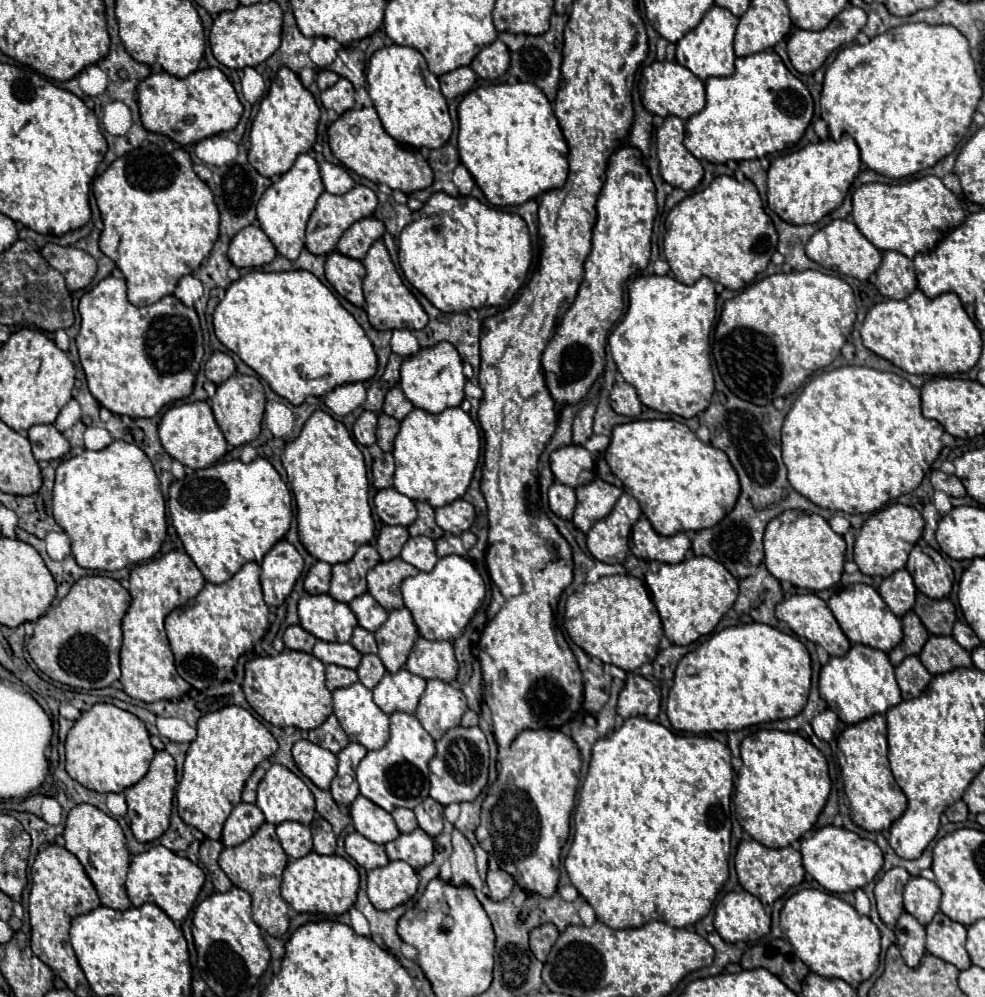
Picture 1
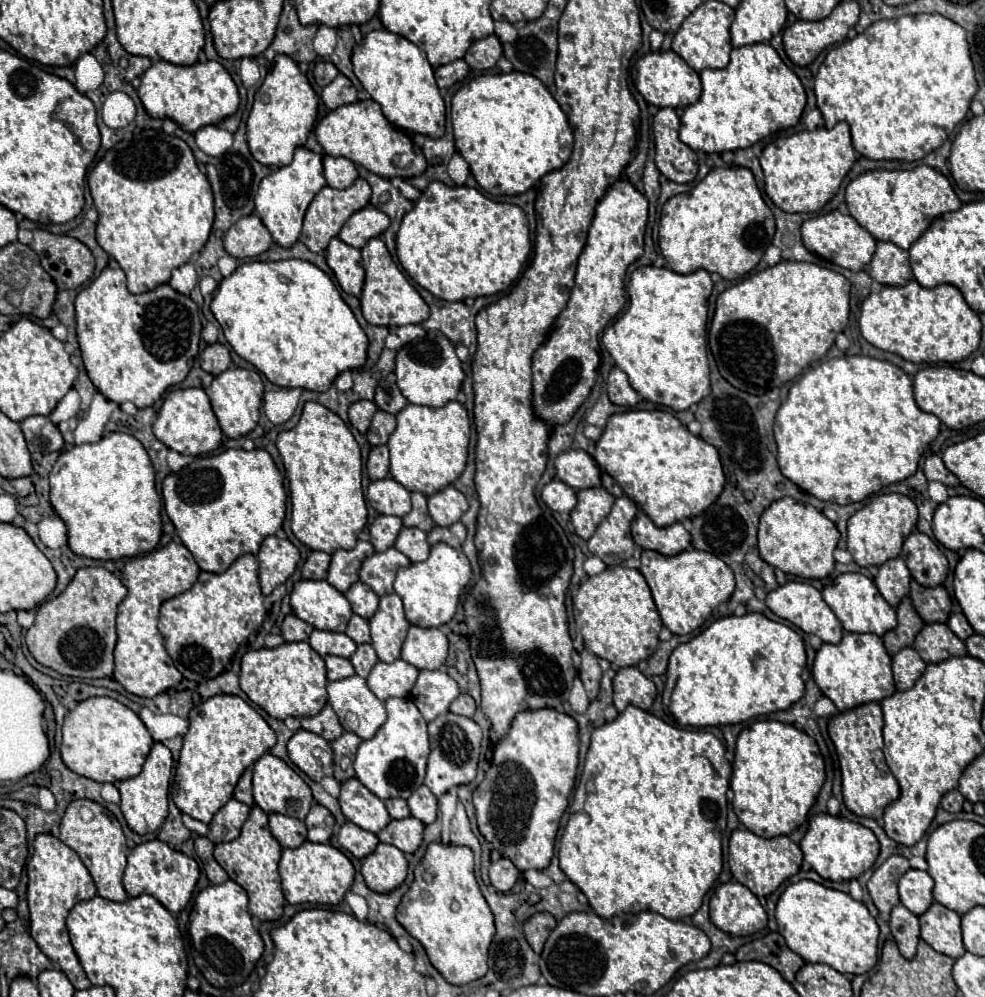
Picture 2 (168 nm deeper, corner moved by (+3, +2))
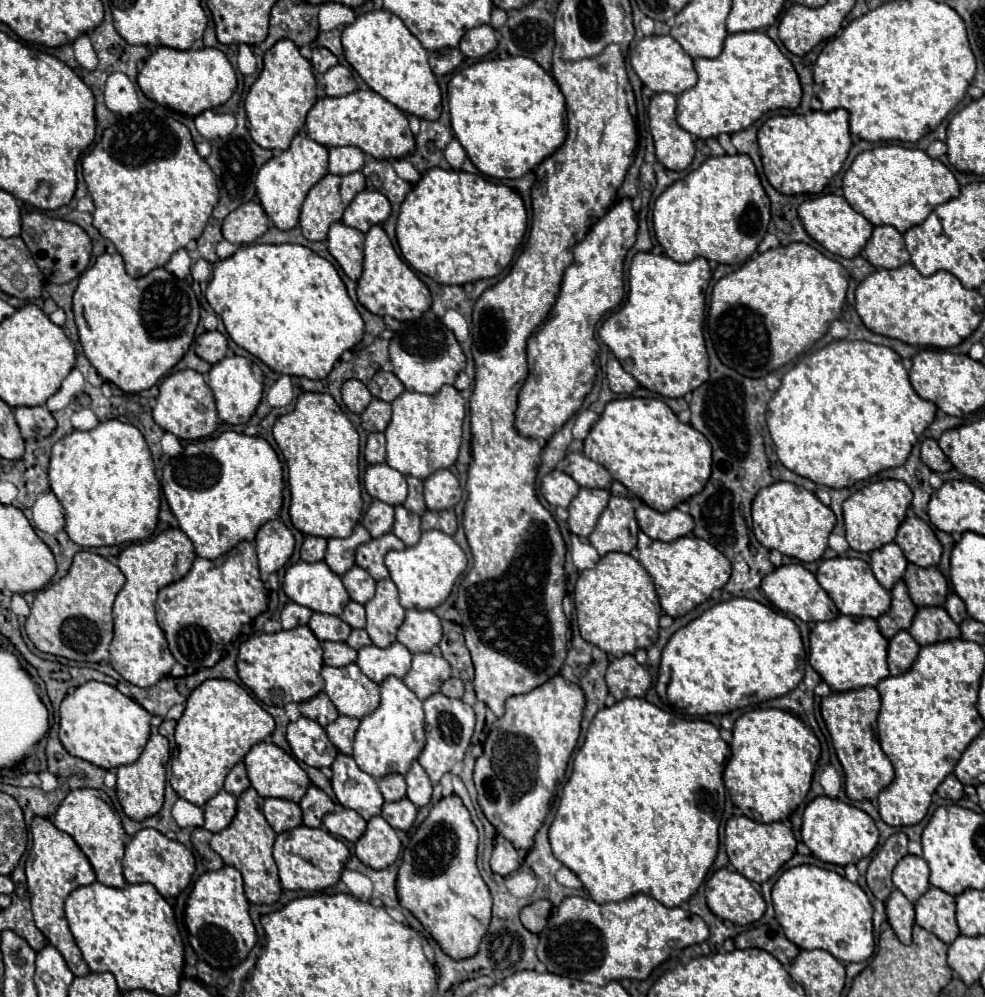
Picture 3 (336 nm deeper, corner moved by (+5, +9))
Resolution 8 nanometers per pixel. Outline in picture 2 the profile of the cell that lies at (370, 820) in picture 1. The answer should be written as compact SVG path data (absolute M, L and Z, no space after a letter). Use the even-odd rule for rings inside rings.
M356 777L340 785L338 801L346 819L370 833L380 833L390 821L384 801L378 799L372 791L368 791Z

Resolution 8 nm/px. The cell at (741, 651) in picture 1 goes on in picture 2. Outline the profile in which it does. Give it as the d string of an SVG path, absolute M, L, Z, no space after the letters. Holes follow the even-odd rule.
M746 613L742 617L736 615L722 617L714 621L710 627L706 627L702 633L698 633L694 639L678 645L672 651L668 663L668 675L674 675L676 671L676 685L668 709L676 717L676 721L684 727L732 725L756 715L788 709L804 695L804 681L800 675L806 664L804 641L788 625L772 621L762 613Z

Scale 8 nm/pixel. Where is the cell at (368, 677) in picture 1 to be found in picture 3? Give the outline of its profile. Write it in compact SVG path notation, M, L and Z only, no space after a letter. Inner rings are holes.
M352 630L352 634L350 634L350 638L346 640L346 644L348 644L350 648L354 648L354 650L360 650L362 646L370 646L372 642L370 642L370 636L366 634L366 630Z

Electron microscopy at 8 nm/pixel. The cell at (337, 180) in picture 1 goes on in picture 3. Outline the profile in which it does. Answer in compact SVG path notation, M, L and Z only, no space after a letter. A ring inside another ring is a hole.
M340 146L340 148L330 148L330 164L328 172L336 176L352 174L362 170L364 166L364 152L356 146Z

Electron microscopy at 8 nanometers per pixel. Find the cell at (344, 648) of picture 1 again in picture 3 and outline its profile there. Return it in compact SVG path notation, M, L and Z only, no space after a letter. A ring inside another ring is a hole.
M314 612L310 622L308 622L308 628L314 632L314 636L320 640L320 642L346 642L346 638L350 636L352 628L342 622L338 616L330 616L330 614L320 614L320 612Z

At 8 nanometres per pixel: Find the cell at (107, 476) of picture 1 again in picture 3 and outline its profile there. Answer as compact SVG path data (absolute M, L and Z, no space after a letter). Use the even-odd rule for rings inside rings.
M106 420L100 422L94 430L74 430L72 434L60 438L50 452L48 480L52 492L64 508L66 534L78 546L120 546L136 540L148 540L158 524L161 484L156 480L154 462L146 446L146 440L140 434L140 430L132 424L124 424L120 420Z

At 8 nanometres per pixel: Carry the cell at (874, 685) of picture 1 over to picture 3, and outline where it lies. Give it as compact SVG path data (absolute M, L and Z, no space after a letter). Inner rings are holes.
M838 616L832 622L818 622L810 634L810 666L822 676L822 680L830 686L832 692L848 692L858 690L864 686L876 686L882 678L888 678L888 640L880 634L878 624L874 618L852 618L852 616Z

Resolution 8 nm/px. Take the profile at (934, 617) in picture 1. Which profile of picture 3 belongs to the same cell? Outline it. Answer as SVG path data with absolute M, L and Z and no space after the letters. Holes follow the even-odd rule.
M908 564L904 582L908 586L910 598L918 608L926 606L944 606L948 596L948 582L938 568L920 568Z

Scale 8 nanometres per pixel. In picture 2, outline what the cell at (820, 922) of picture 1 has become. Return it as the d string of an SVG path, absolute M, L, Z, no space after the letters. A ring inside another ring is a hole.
M802 879L790 883L776 903L776 922L788 947L808 963L826 963L844 975L862 975L878 963L878 925L862 901Z

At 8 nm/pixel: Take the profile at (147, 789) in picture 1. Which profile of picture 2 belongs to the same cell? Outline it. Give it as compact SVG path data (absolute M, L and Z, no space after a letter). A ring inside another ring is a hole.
M154 743L150 755L146 757L146 763L140 771L140 775L118 781L116 787L122 795L122 815L128 823L128 827L140 835L144 833L152 833L156 831L166 815L168 815L168 791L170 791L170 773L172 773L172 753L168 747L164 747L162 743Z

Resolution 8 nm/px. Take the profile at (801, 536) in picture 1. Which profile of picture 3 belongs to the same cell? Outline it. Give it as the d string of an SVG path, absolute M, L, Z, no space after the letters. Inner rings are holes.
M776 482L762 488L752 502L752 520L752 532L764 548L778 550L780 554L800 562L816 562L824 556L824 550L828 548L828 536L836 524L836 516L828 506L824 506L806 488L790 482Z

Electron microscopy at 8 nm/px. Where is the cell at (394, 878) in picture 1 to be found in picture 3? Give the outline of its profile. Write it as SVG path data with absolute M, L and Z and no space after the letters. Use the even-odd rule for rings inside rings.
M374 816L364 836L356 842L356 856L372 870L384 870L396 862L400 848L402 844L396 830L382 816Z

